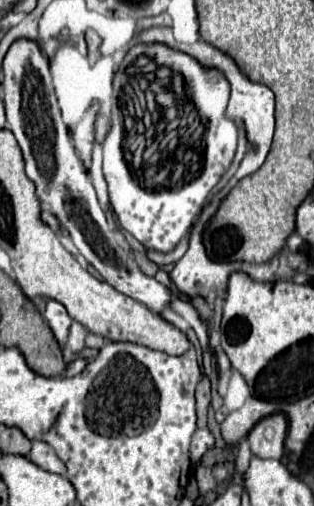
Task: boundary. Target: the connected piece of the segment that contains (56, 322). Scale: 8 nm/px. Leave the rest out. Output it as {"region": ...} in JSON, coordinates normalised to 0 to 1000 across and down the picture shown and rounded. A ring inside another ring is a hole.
{"region":[[[150,591],[150,607],[143,607],[137,626],[150,630],[156,646],[169,650],[182,674],[188,674],[194,682],[207,682],[213,662],[220,662],[220,642],[226,642],[226,634],[232,634],[232,630],[220,626],[207,603],[194,603],[194,599],[175,595],[175,591]]]}

